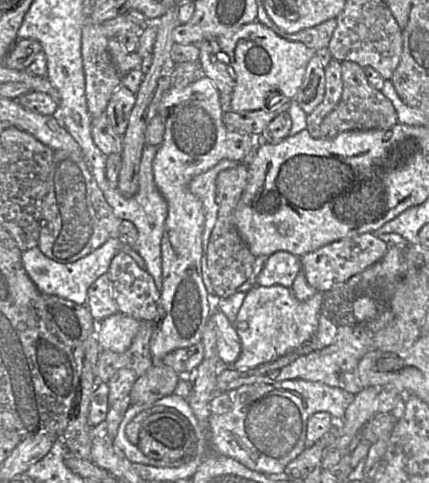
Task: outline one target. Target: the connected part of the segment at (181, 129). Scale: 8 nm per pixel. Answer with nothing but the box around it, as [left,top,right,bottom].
[150,77,253,363]

